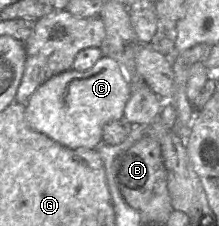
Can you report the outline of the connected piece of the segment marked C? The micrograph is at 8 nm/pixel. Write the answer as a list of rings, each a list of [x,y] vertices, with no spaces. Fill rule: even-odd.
[[[103,55],[88,70],[66,70],[43,82],[26,104],[25,118],[34,130],[65,147],[95,148],[103,141],[103,126],[124,115],[131,92],[129,78],[120,63]]]

